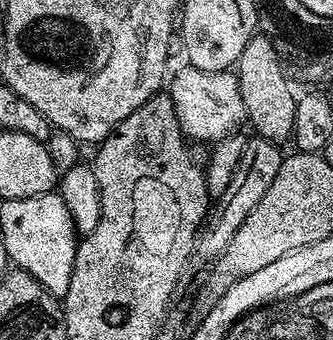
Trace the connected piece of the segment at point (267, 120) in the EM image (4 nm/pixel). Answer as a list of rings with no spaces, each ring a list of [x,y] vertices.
[[[252,41],[250,49],[246,49],[243,58],[239,60],[237,76],[241,87],[241,99],[245,103],[247,121],[255,128],[254,132],[267,141],[290,142],[297,93],[293,91],[295,89],[292,82],[287,81],[284,72],[275,65],[275,56],[267,41]]]

